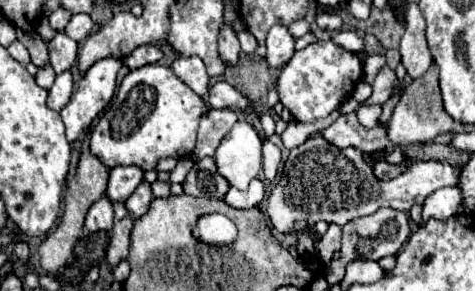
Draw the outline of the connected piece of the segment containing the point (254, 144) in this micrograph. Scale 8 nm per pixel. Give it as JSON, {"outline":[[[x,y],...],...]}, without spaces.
{"outline":[[[237,121],[233,129],[223,137],[221,145],[215,151],[215,163],[219,173],[229,181],[229,185],[237,189],[247,189],[249,181],[257,177],[261,171],[261,137],[257,129],[247,121]]]}

